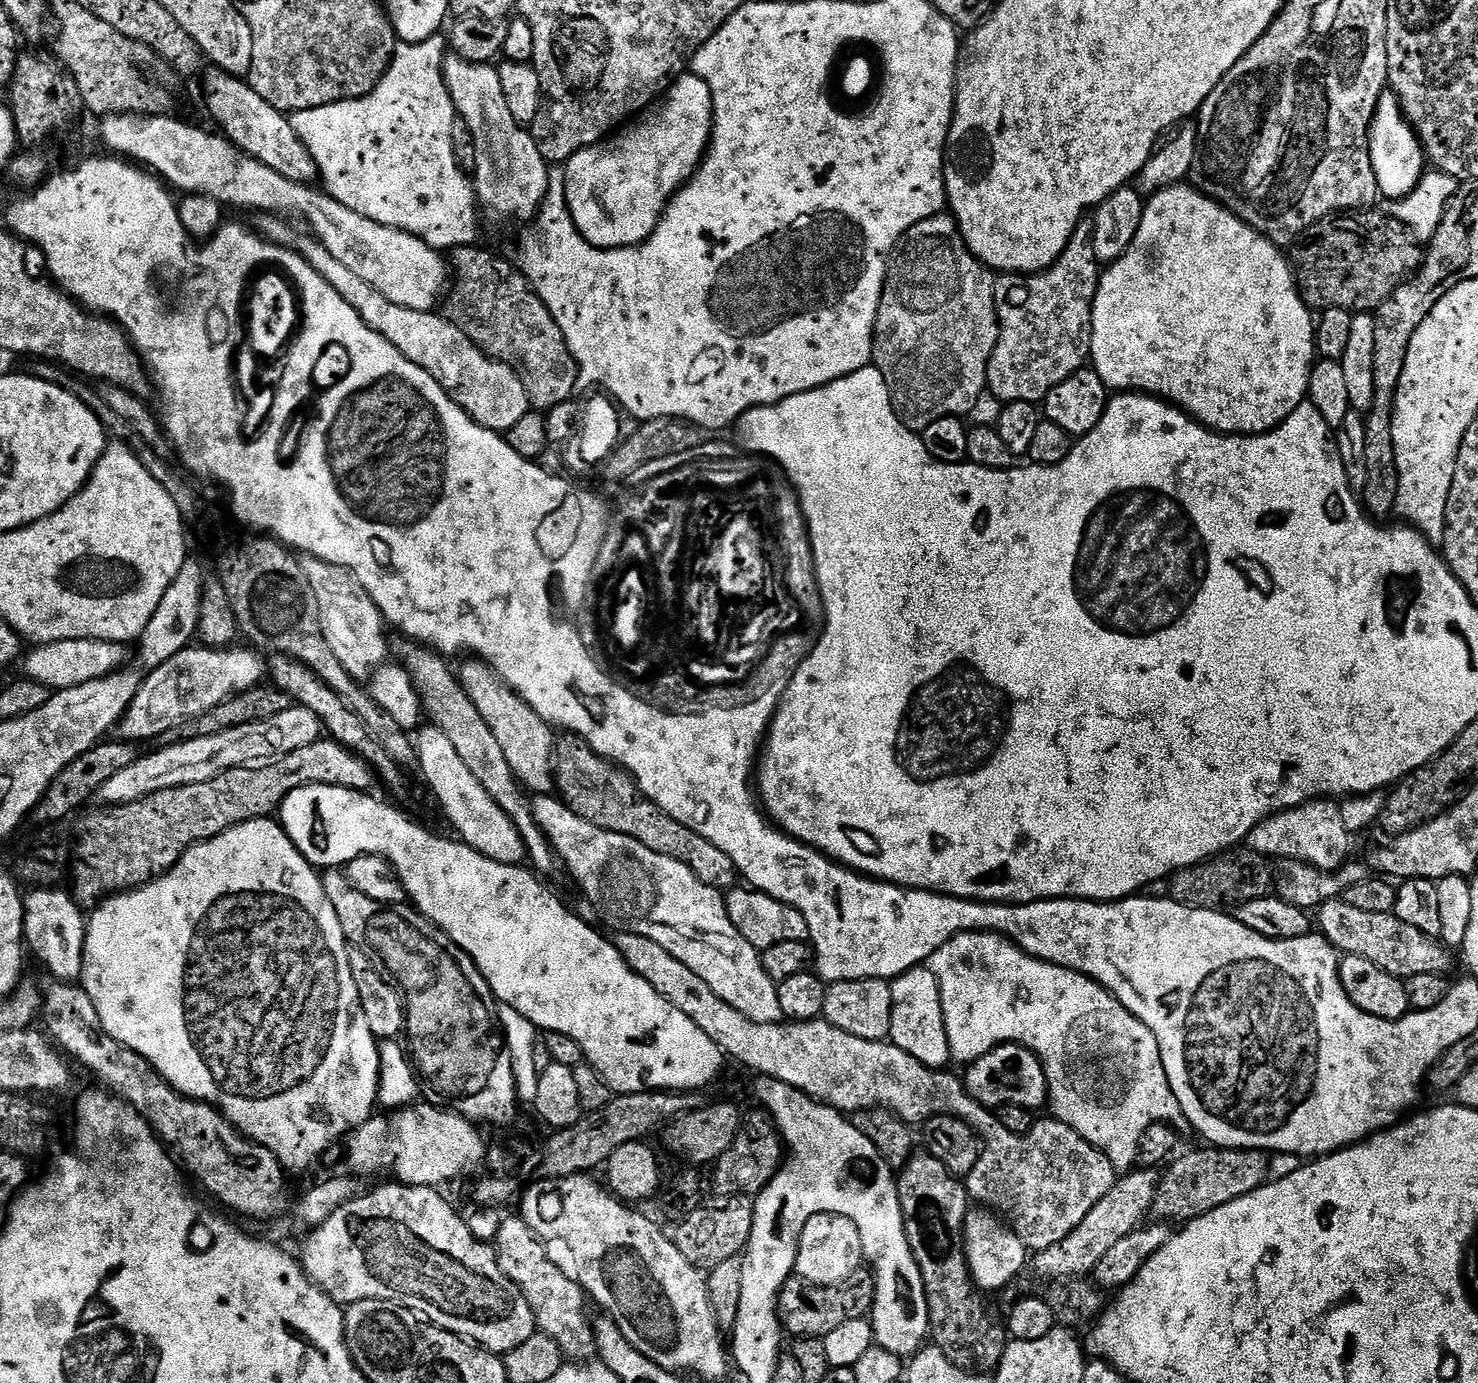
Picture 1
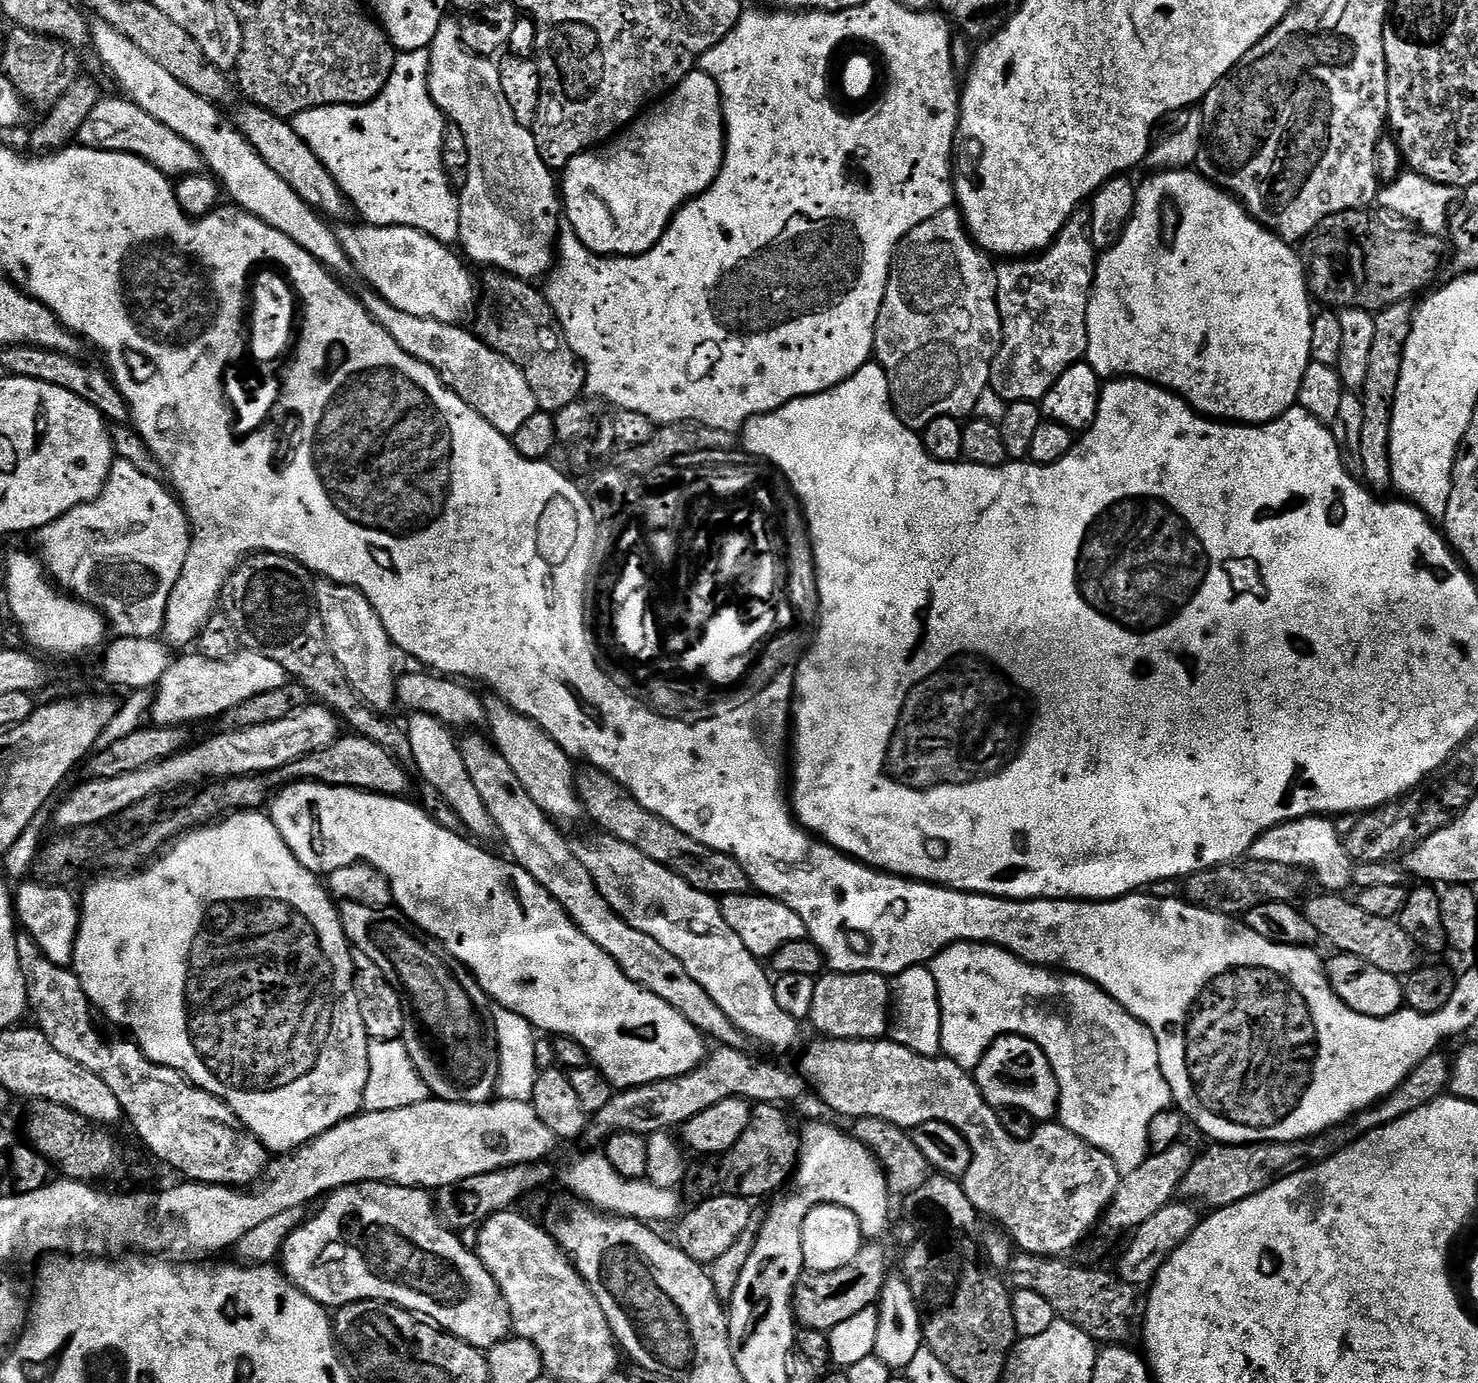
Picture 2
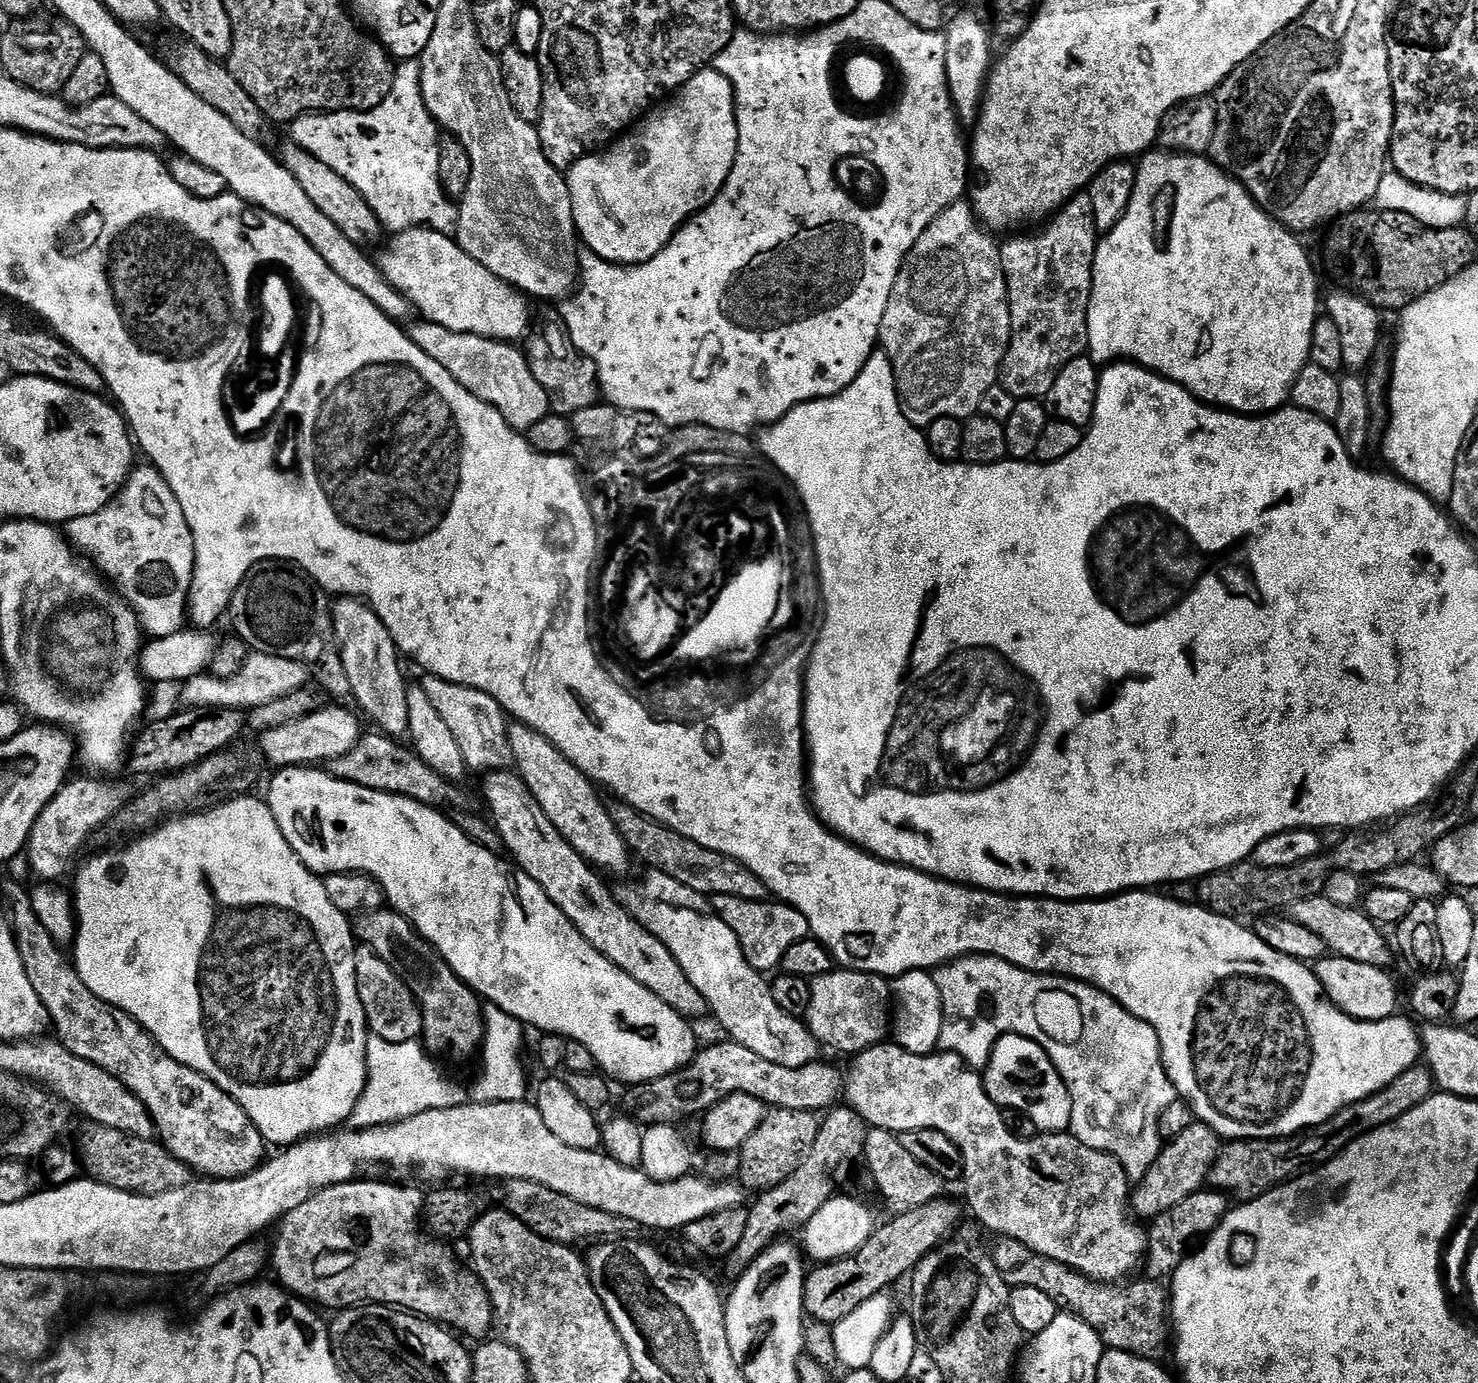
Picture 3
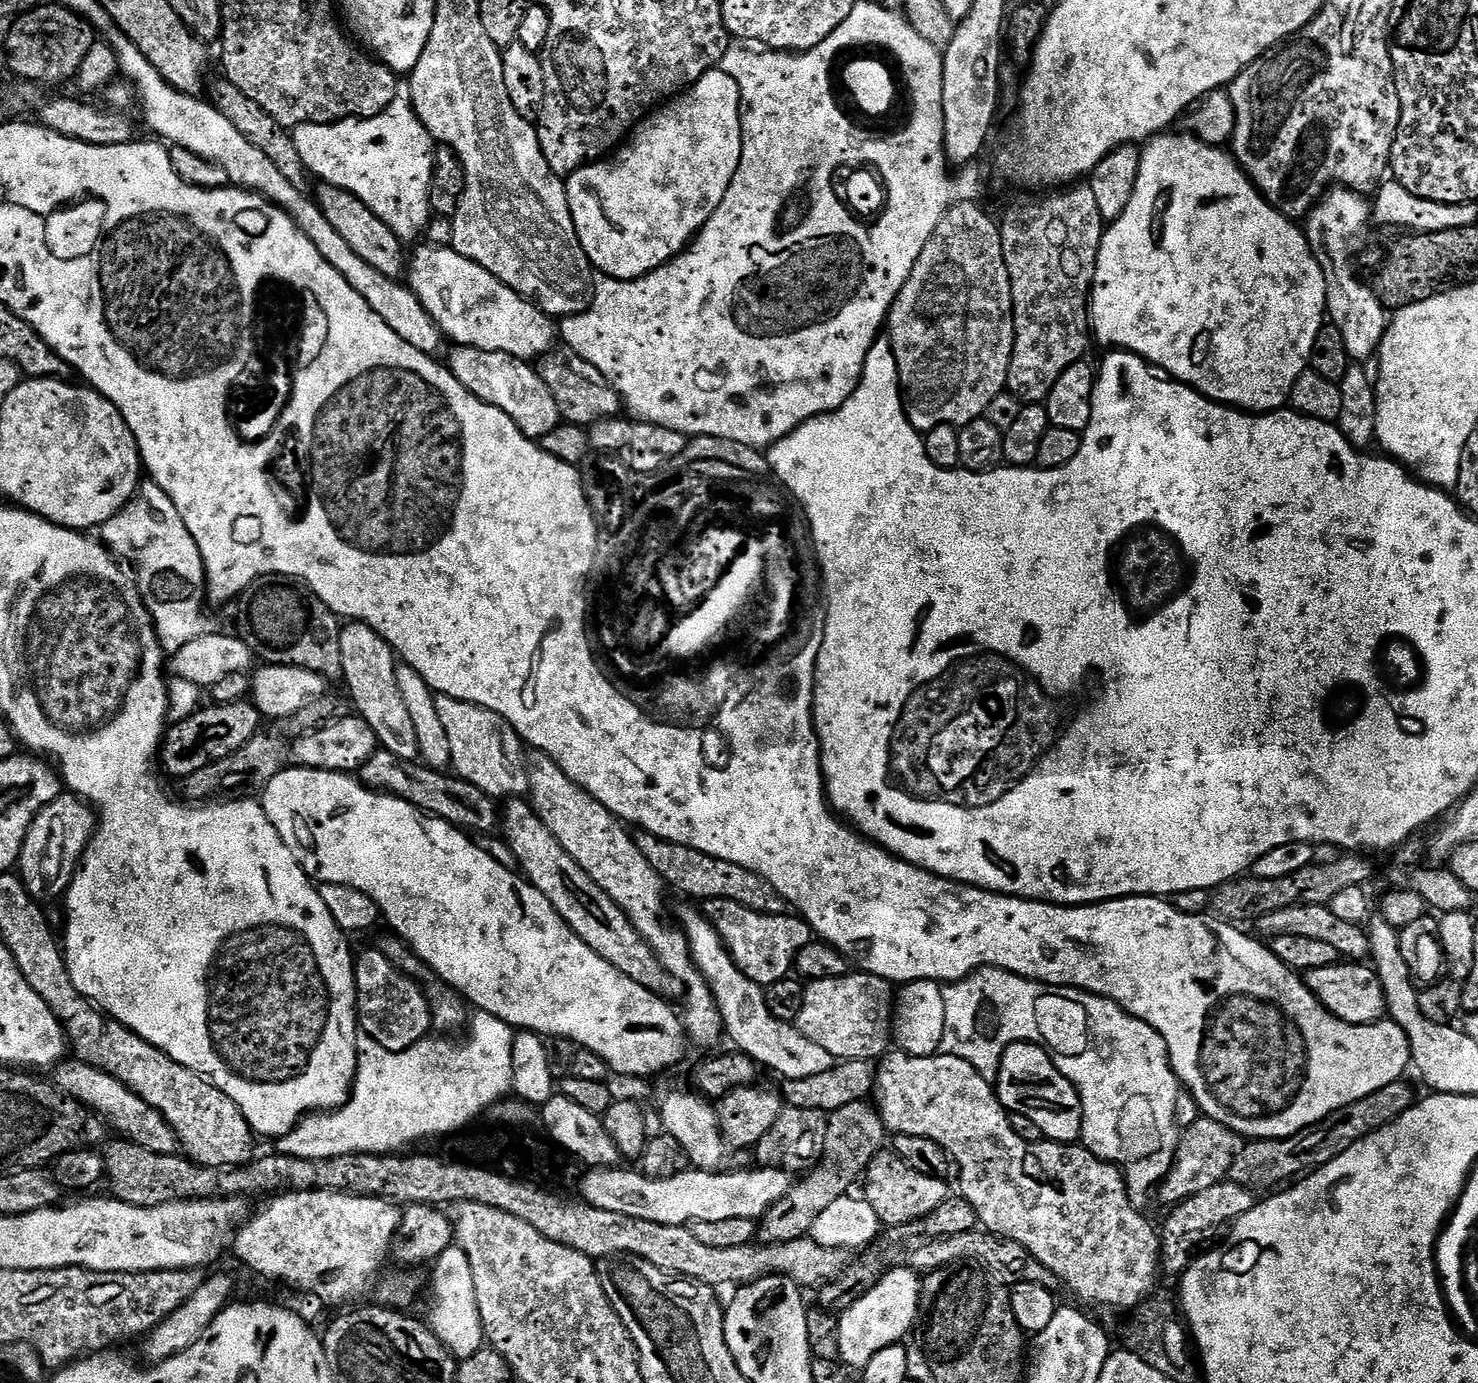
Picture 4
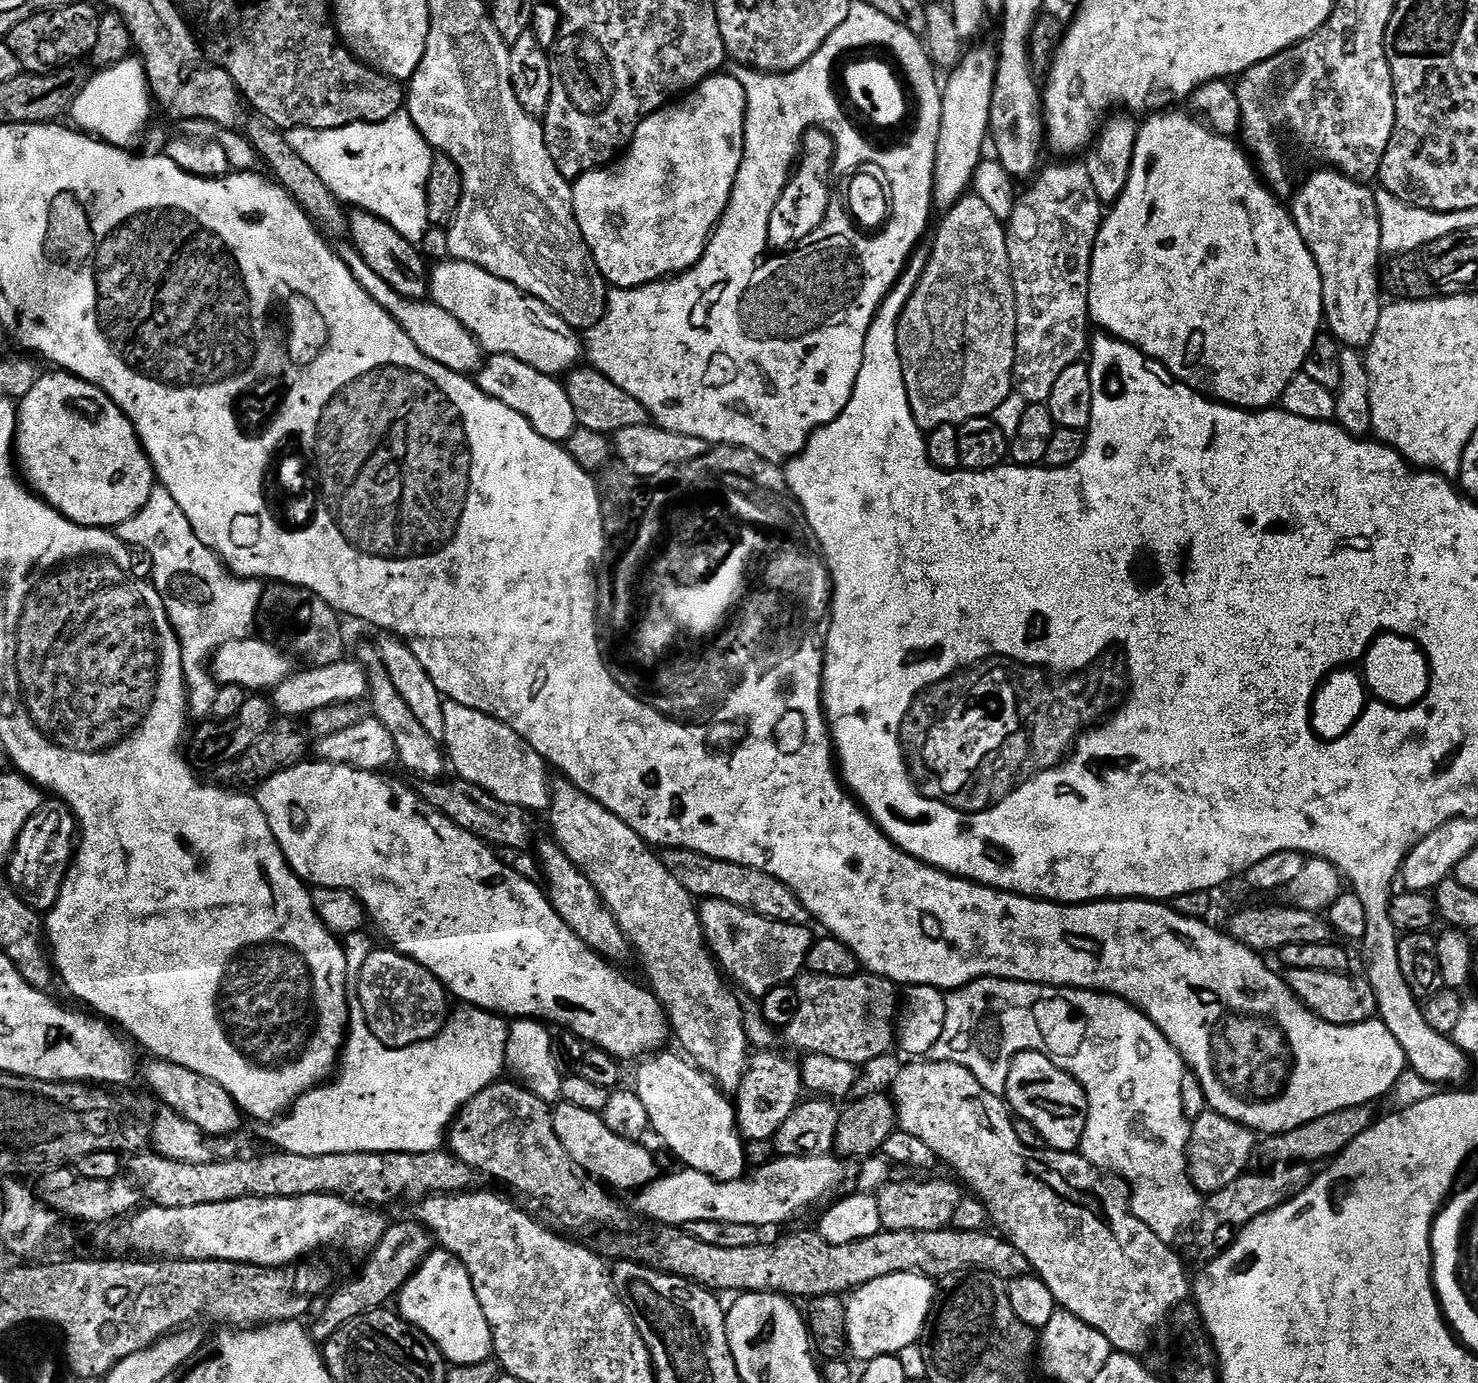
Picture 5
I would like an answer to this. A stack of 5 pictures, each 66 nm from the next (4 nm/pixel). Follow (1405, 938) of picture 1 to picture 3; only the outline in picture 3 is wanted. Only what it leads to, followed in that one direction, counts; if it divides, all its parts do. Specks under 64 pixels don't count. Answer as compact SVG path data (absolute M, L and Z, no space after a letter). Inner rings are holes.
M1325 894L1306 898L1306 902L1294 902L1294 906L1286 910L1286 916L1293 924L1318 934L1318 938L1326 942L1329 953L1333 956L1350 958L1350 962L1366 962L1366 966L1378 966L1385 970L1393 967L1391 964L1394 948L1389 937L1388 940L1384 937L1385 929L1375 924L1359 907L1337 906L1334 902L1330 902L1330 898Z

